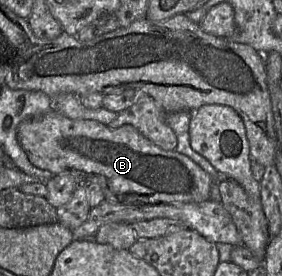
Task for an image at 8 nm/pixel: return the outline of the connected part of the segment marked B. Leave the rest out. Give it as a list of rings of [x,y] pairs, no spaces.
[[[53,109],[52,111],[41,115],[39,117],[33,117],[21,121],[17,127],[17,140],[26,153],[29,161],[37,168],[42,170],[47,170],[53,175],[58,175],[66,172],[79,172],[80,176],[83,176],[83,183],[81,185],[86,186],[87,183],[97,182],[103,193],[104,200],[110,203],[119,204],[119,205],[146,205],[146,204],[157,204],[165,202],[183,202],[183,203],[198,203],[210,200],[210,191],[211,185],[214,182],[218,182],[222,179],[225,179],[221,174],[218,174],[217,177],[212,178],[205,170],[203,170],[198,164],[193,160],[187,157],[184,154],[181,154],[174,150],[164,150],[154,144],[152,141],[147,139],[142,135],[134,126],[130,124],[124,124],[119,128],[112,129],[107,125],[104,125],[95,120],[86,120],[86,119],[70,119],[57,110]]]

